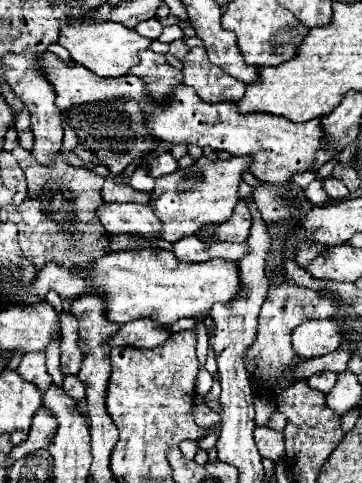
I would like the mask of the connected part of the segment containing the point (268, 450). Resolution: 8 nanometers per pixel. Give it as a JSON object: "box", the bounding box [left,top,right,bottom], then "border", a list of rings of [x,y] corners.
{"box":[254,427,284,461],"border":[[[256,427],[254,439],[262,457],[268,457],[272,461],[284,459],[284,437],[278,431],[272,431],[270,427]]]}

